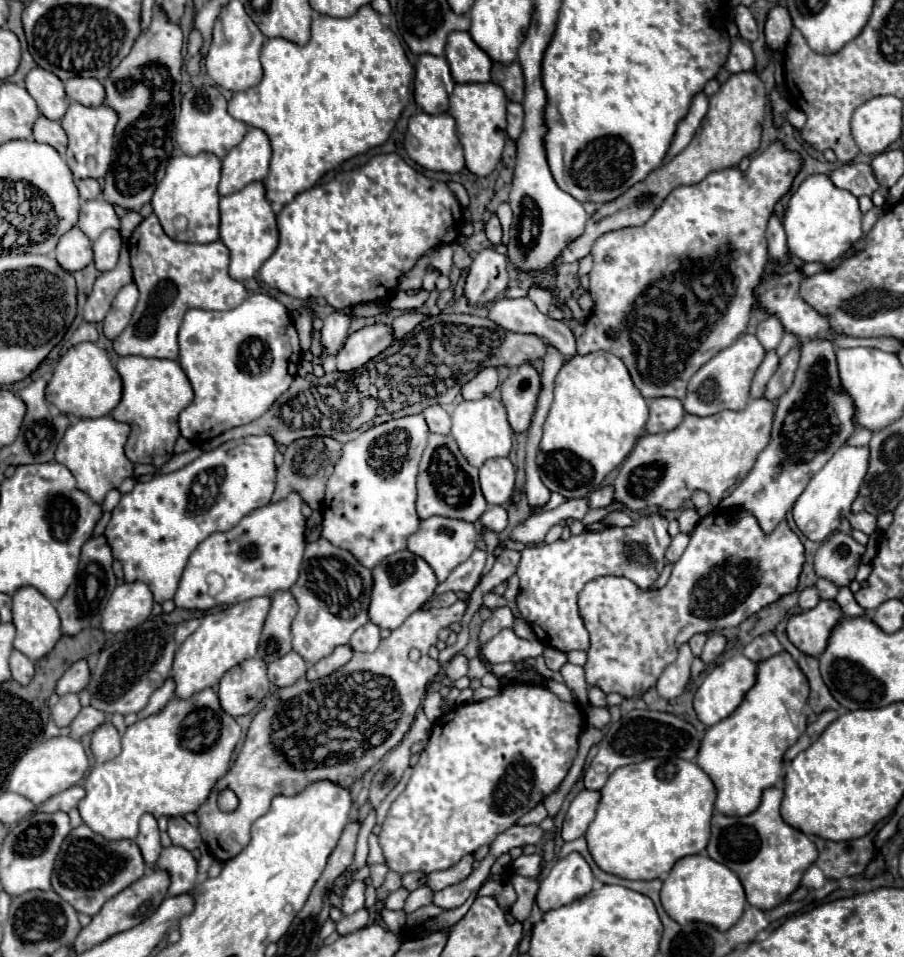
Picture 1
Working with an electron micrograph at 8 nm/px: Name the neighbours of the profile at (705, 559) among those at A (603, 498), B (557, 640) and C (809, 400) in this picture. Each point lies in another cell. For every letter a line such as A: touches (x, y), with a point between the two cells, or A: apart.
A: apart
B: touches (584, 586)
C: touches (758, 523)

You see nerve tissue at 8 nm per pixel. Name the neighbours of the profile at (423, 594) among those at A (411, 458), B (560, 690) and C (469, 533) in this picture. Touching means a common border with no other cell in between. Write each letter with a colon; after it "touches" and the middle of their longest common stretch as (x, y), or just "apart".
A: touches (388, 556)
B: apart
C: touches (426, 562)

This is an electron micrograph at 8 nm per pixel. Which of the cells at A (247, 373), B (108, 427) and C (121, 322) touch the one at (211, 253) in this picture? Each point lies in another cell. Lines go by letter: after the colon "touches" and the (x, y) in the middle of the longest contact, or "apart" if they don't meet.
A: touches (205, 309)
B: apart
C: touches (132, 311)

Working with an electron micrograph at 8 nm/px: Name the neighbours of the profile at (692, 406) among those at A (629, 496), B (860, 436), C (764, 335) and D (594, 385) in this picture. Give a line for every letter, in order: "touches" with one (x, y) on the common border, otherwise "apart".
A: touches (720, 411)
B: apart
C: touches (760, 343)
D: apart

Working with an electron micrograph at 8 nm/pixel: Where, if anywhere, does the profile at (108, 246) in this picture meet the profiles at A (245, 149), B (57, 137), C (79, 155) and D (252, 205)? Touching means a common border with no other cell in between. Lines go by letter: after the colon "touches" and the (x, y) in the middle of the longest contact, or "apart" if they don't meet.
A: apart
B: apart
C: apart
D: apart

